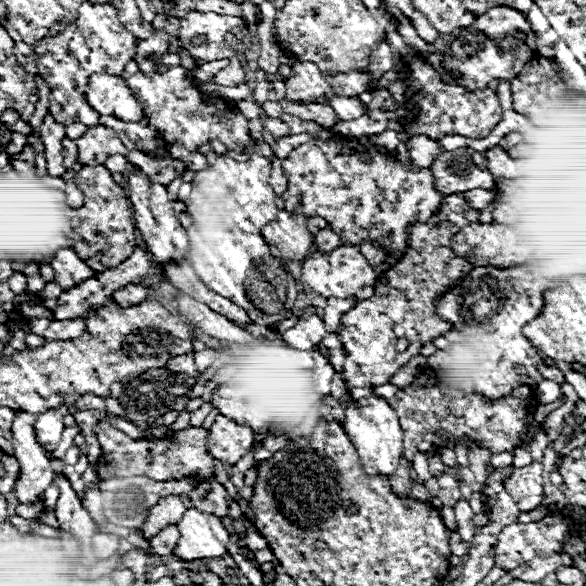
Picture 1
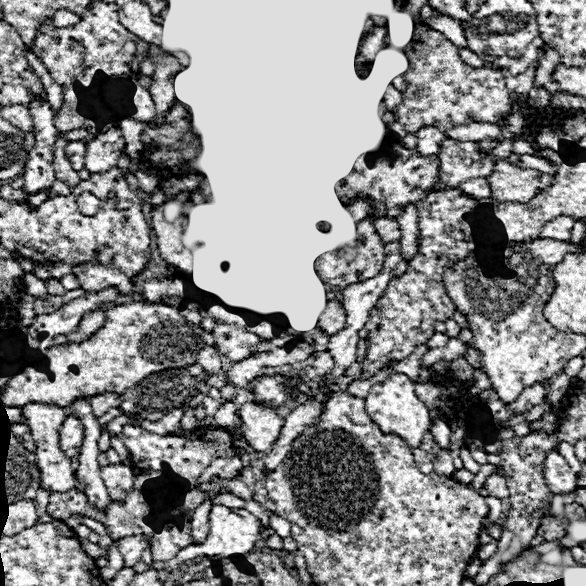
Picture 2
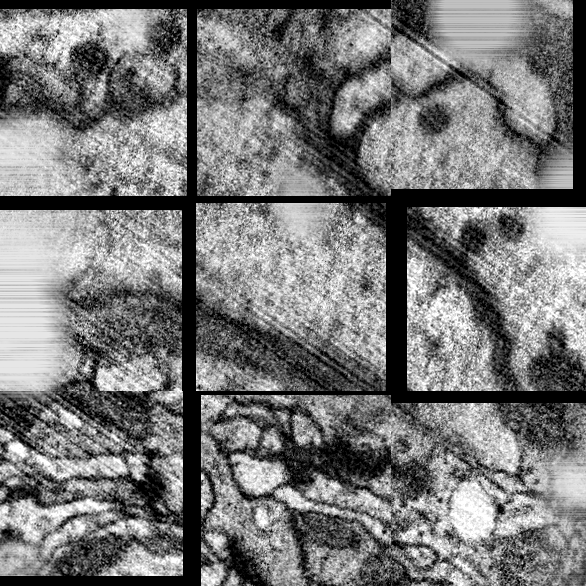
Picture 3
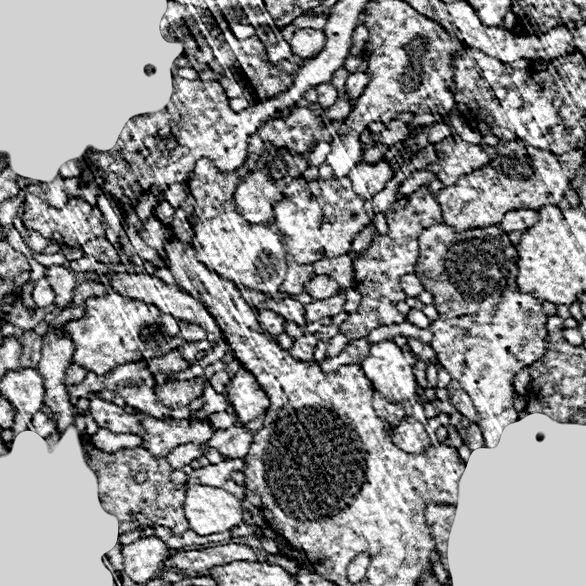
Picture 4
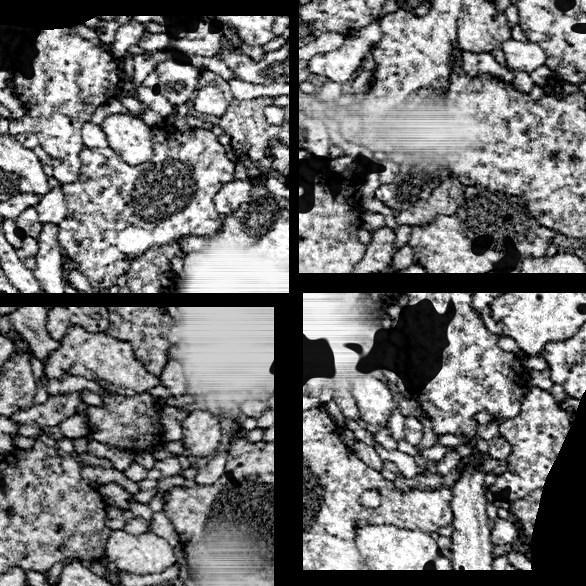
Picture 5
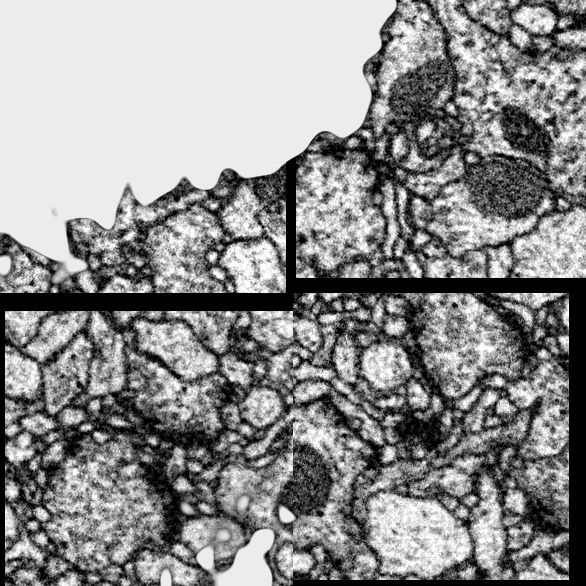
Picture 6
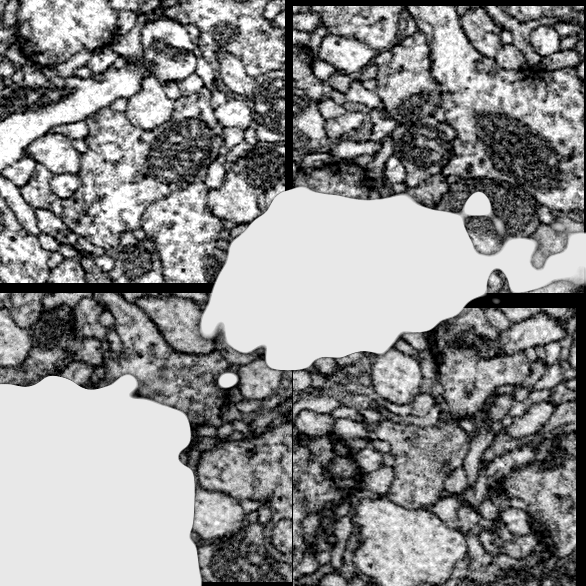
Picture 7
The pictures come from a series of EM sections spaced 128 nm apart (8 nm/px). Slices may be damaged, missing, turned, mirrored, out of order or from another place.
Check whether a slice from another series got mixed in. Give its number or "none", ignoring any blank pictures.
3

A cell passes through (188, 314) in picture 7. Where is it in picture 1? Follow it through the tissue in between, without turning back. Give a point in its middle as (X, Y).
(120, 343)

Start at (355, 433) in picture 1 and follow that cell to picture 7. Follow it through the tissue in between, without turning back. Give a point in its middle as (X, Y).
(398, 378)

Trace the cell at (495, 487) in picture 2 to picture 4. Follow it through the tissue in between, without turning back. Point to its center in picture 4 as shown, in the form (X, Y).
(475, 433)

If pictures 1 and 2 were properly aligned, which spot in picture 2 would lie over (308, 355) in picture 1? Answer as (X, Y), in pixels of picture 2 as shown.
(328, 347)

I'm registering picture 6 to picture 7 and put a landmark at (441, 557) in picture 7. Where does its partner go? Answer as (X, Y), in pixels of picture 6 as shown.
(433, 537)

